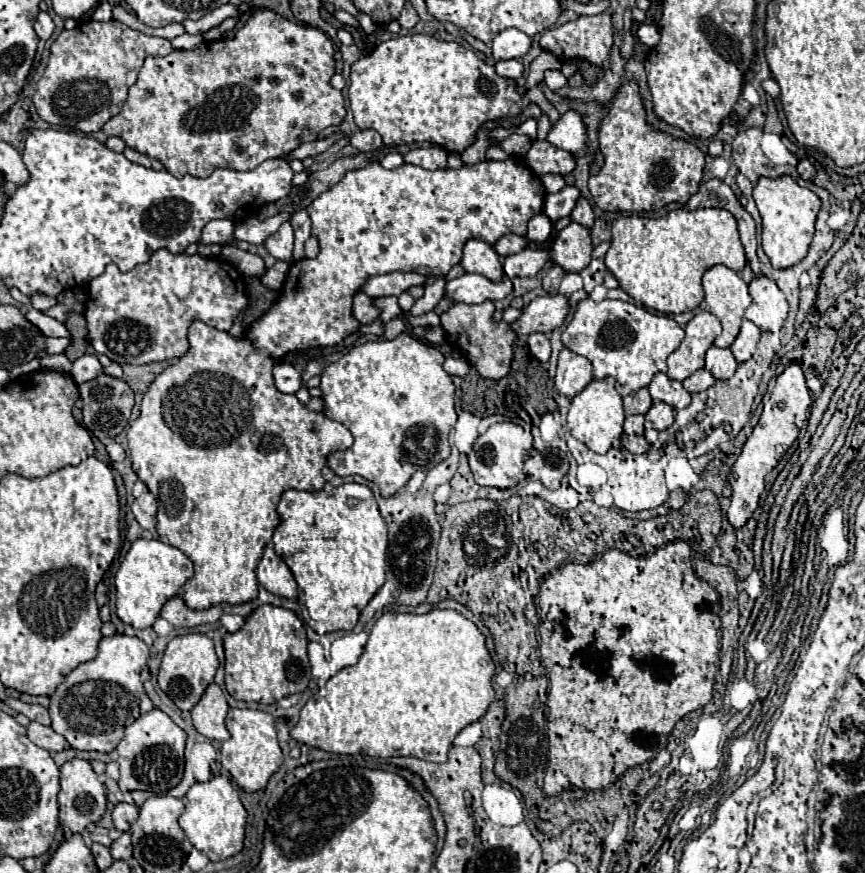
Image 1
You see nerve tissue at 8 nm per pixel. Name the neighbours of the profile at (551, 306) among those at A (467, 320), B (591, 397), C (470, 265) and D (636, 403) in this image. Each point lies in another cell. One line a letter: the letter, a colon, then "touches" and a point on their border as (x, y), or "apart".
A: touches (514, 330)
B: apart
C: apart
D: apart

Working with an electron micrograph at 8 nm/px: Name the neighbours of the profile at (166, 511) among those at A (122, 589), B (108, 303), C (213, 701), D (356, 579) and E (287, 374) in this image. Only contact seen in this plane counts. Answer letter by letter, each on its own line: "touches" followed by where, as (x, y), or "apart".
A: touches (186, 555)
B: touches (203, 322)
C: apart
D: touches (279, 501)
E: touches (273, 381)

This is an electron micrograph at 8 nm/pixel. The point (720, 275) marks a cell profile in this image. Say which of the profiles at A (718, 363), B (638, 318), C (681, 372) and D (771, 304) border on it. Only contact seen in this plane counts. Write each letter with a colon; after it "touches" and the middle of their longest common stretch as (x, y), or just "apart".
A: touches (721, 347)
B: apart
C: touches (719, 322)
D: touches (751, 300)

